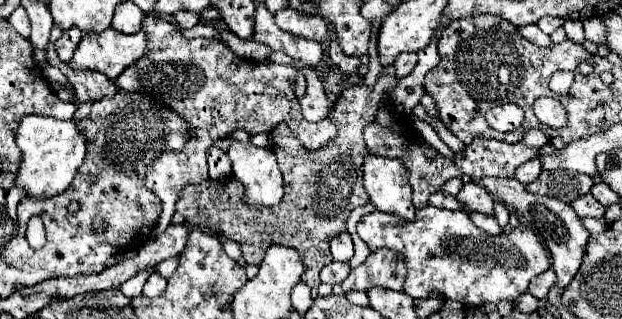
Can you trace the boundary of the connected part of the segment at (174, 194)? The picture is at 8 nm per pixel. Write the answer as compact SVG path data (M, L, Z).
M144 17L142 29L148 39L144 57L126 67L114 83L124 91L146 93L158 103L176 111L180 117L184 117L192 137L182 151L158 157L146 171L146 187L154 191L162 201L162 213L154 229L154 237L158 237L162 229L172 223L172 215L176 211L174 203L180 197L182 187L209 179L206 160L208 147L218 139L230 137L236 129L244 129L250 135L270 133L278 123L286 121L294 137L308 153L318 151L336 137L330 119L324 119L320 123L310 123L304 119L300 103L294 95L294 85L290 83L296 77L294 67L276 63L254 65L246 59L236 57L228 49L228 45L218 39L184 39L174 29L174 25L156 17Z

